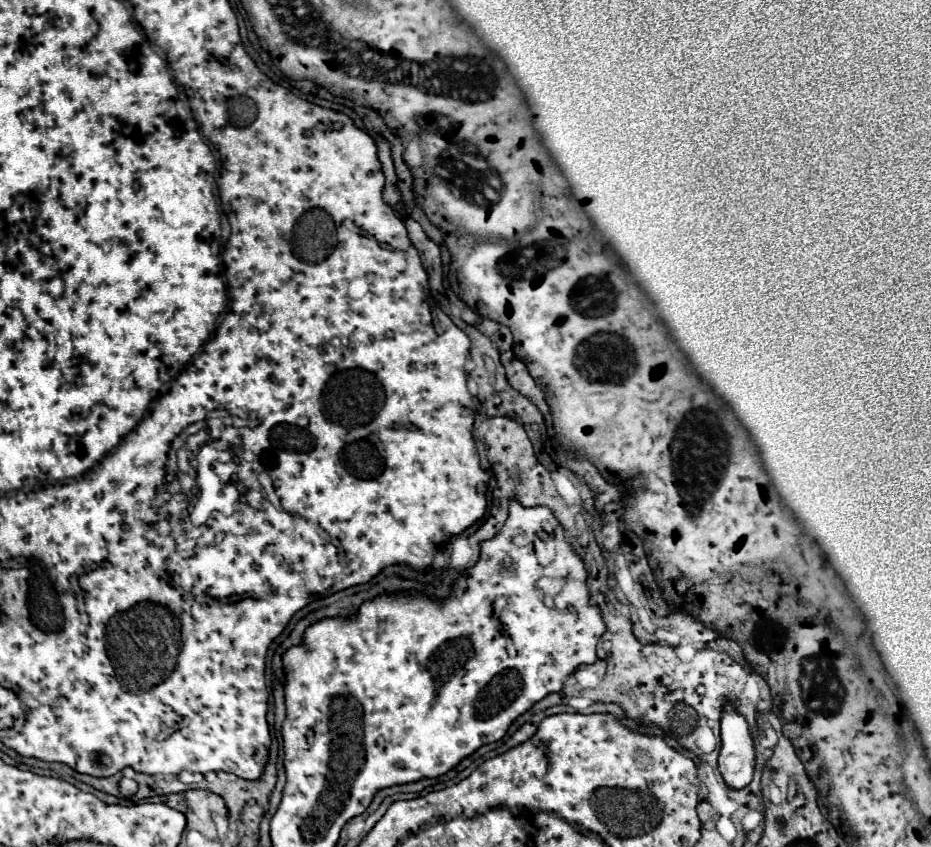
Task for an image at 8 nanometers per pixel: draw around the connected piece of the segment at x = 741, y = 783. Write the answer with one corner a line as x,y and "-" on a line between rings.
732,705
722,717
722,747
718,755
718,771
726,785
744,789
754,773
754,743
746,719

